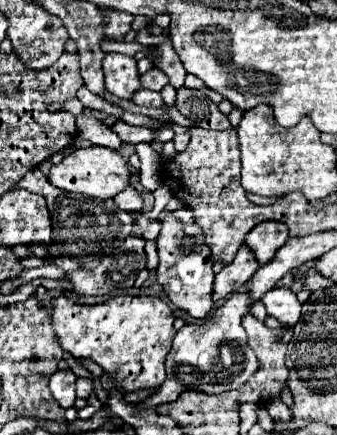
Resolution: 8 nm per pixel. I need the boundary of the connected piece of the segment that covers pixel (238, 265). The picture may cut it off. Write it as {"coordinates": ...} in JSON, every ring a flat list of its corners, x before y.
{"coordinates":[[243,243,241,249,237,251,237,257,225,265,217,275,215,275,215,287,213,287,213,299,225,299,229,293,239,291,259,269,259,261,253,257,253,251,247,249]]}

